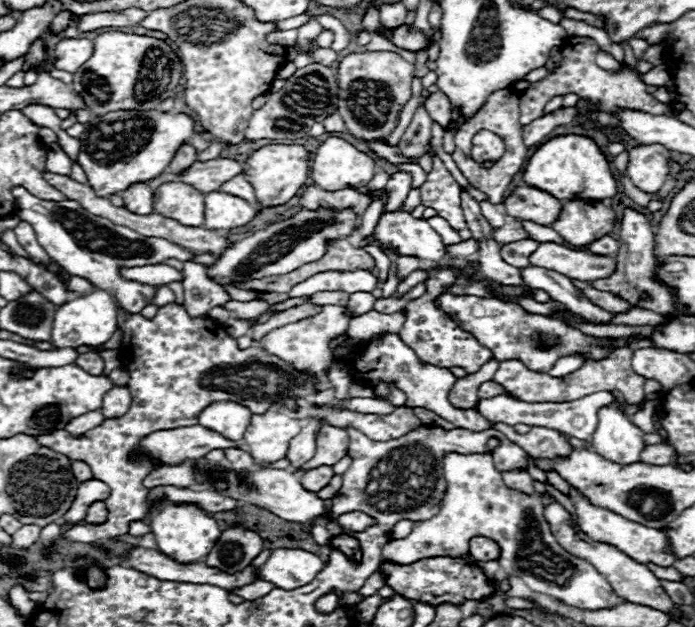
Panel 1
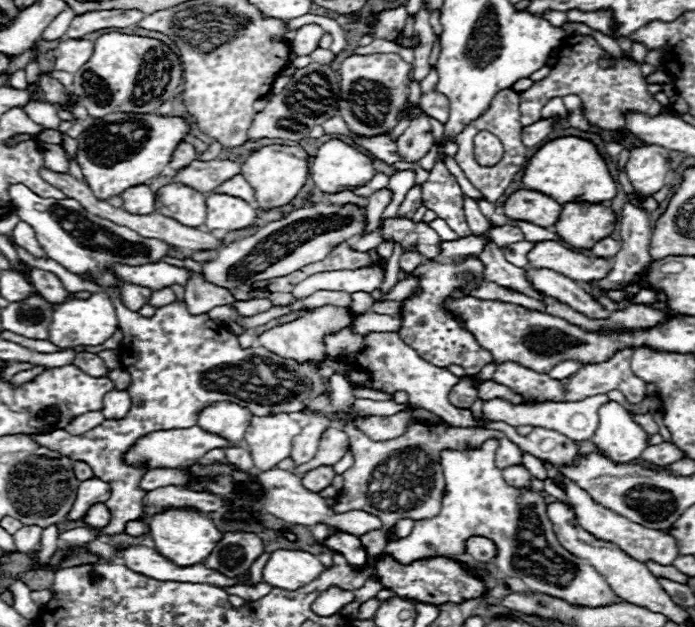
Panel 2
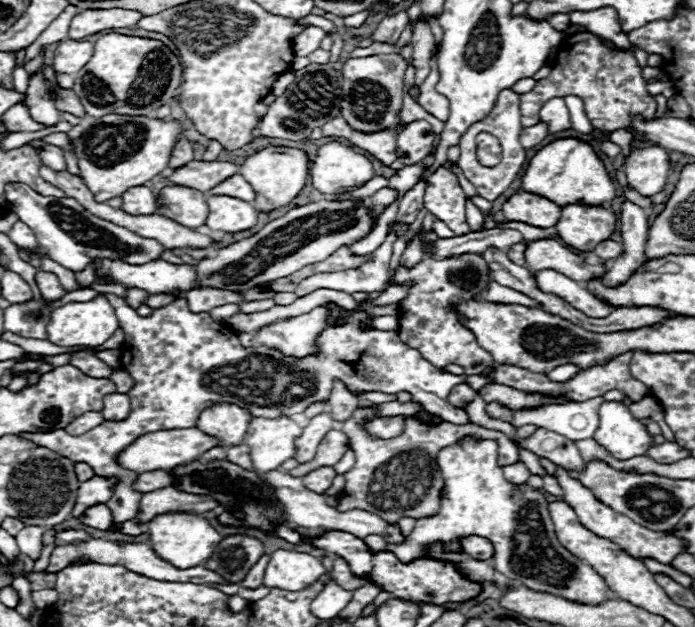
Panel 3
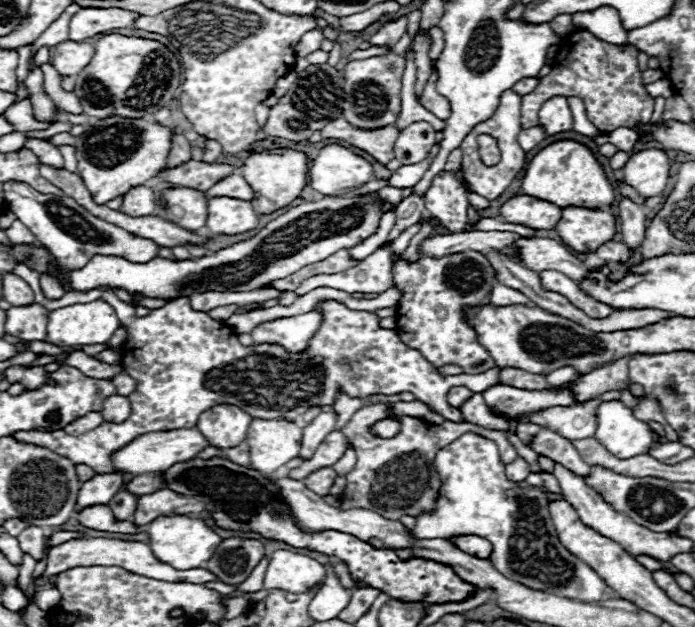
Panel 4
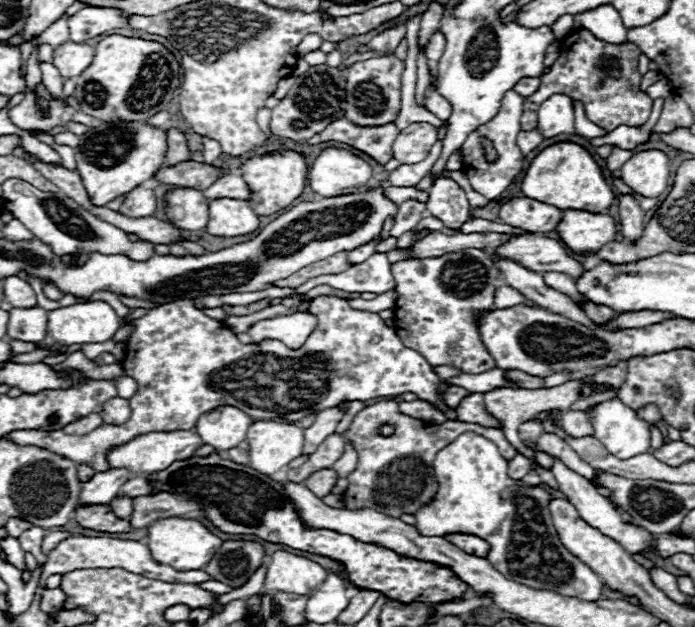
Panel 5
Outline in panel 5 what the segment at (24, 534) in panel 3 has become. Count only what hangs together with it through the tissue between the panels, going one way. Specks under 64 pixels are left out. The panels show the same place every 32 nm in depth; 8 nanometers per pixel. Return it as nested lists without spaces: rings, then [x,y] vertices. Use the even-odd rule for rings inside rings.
[[[32,526],[32,528],[24,530],[24,534],[20,534],[20,538],[18,538],[22,550],[34,554],[34,558],[38,560],[38,564],[46,562],[46,554],[42,552],[42,538],[44,538],[44,534],[46,534],[44,528]]]

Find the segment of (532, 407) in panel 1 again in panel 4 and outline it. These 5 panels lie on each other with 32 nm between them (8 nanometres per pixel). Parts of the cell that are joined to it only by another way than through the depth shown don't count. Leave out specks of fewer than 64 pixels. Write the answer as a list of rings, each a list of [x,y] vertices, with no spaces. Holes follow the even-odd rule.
[[[598,398],[582,404],[572,404],[572,406],[552,406],[522,418],[520,424],[534,422],[538,426],[548,426],[548,430],[556,430],[558,434],[564,434],[564,438],[568,440],[592,438],[596,430],[598,406],[600,406]]]

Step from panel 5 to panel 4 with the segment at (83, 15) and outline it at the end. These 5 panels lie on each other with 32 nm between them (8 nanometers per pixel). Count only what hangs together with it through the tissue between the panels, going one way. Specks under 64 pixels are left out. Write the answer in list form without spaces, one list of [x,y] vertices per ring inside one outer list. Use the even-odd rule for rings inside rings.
[[[84,8],[70,20],[70,38],[80,42],[112,28],[128,28],[138,16],[122,8]]]

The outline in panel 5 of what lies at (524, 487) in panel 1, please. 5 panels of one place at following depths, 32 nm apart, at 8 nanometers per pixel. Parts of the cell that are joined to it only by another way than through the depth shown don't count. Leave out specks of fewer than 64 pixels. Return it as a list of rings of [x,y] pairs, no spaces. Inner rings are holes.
[[[516,454],[514,460],[508,464],[508,476],[512,476],[514,480],[522,480],[528,472],[530,472],[532,464],[528,458],[524,458],[522,454]]]

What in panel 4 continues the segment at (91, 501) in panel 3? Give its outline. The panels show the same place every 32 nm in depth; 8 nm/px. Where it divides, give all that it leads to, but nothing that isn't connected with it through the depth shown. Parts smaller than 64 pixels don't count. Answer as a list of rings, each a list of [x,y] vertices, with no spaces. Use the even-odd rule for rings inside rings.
[[[96,474],[94,478],[84,482],[76,502],[76,514],[94,504],[106,504],[122,486],[122,474]]]

